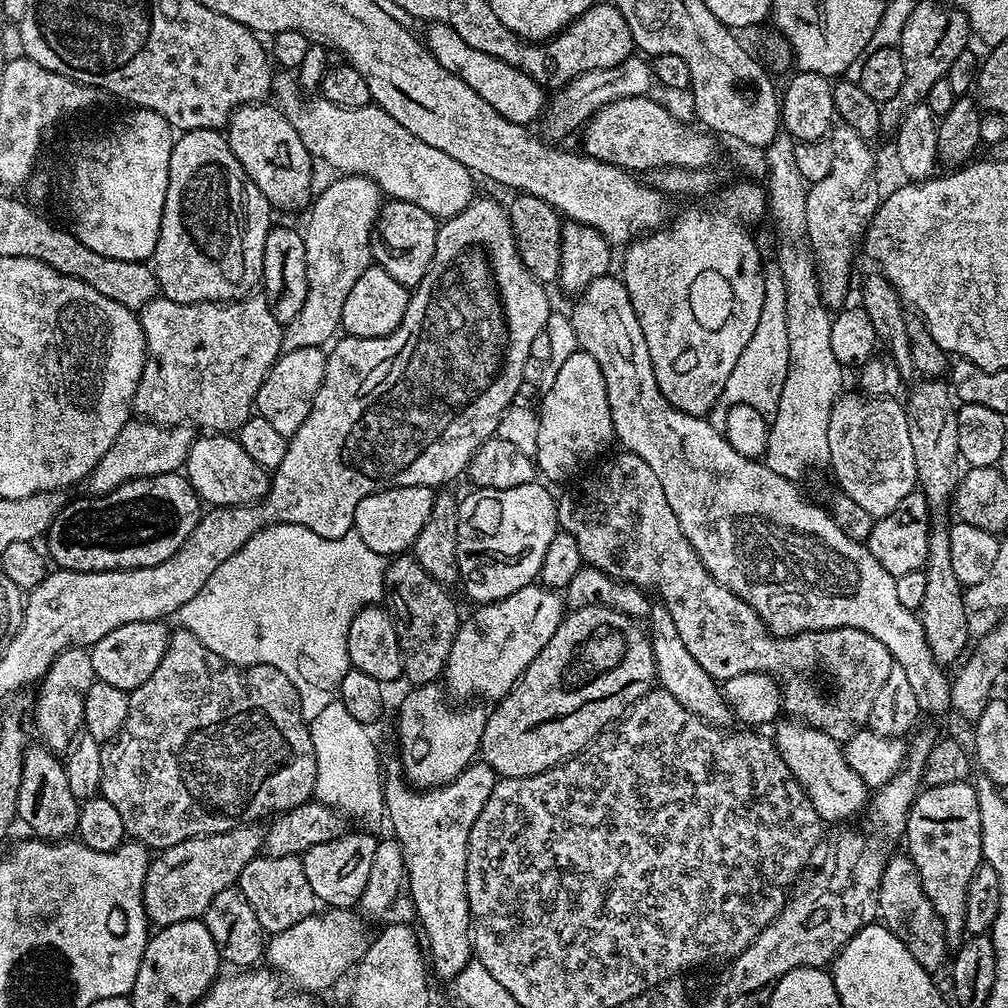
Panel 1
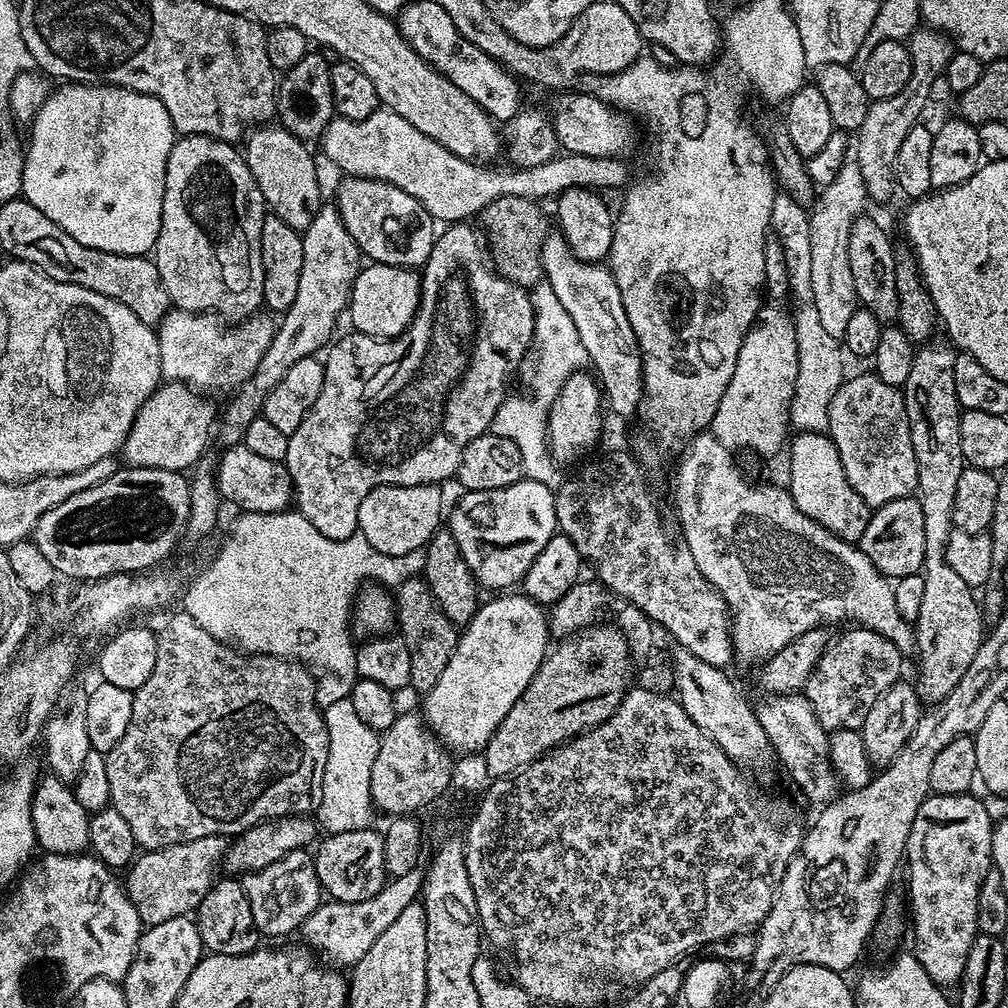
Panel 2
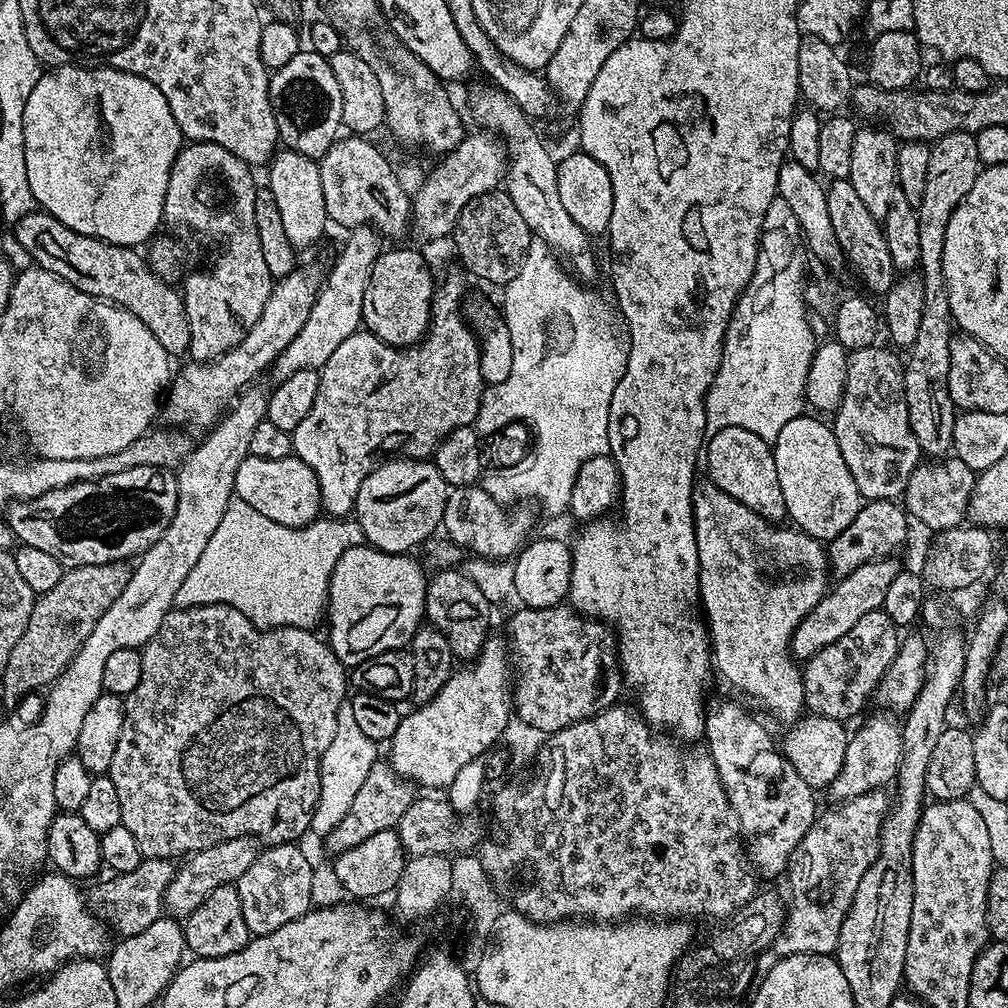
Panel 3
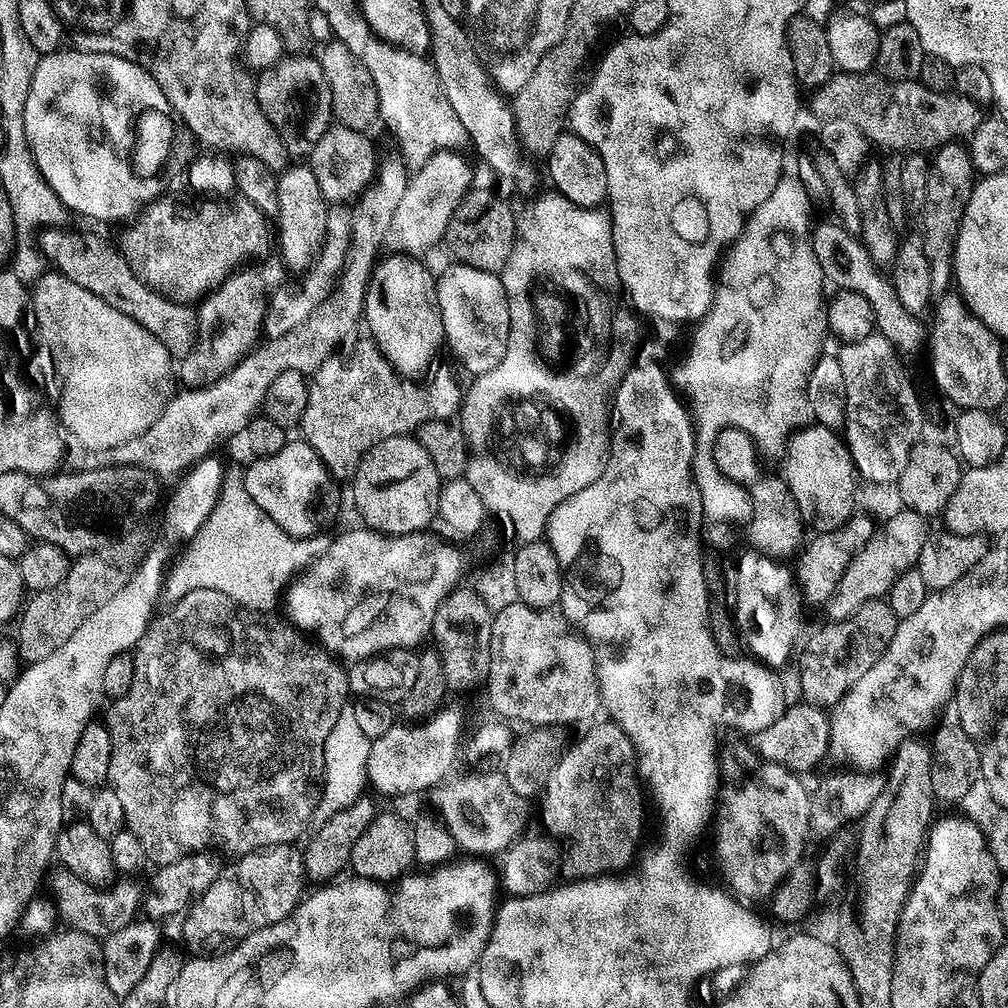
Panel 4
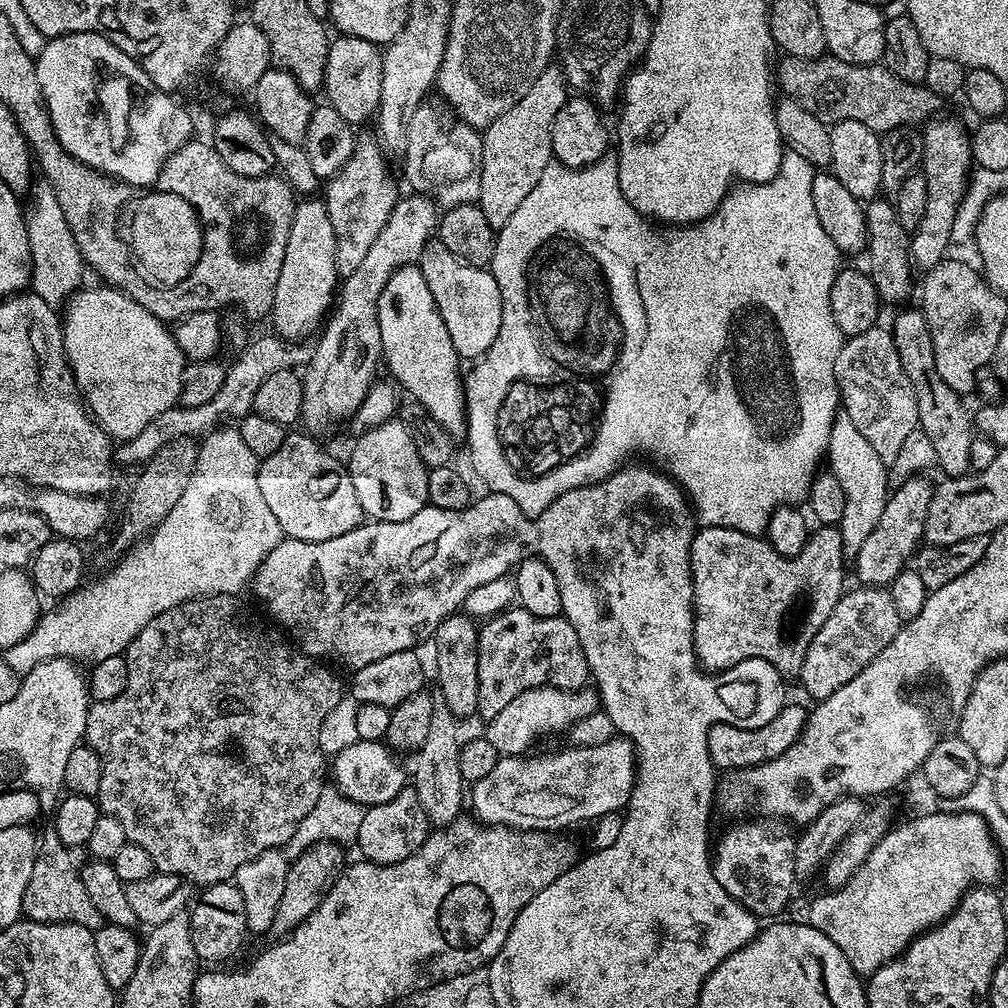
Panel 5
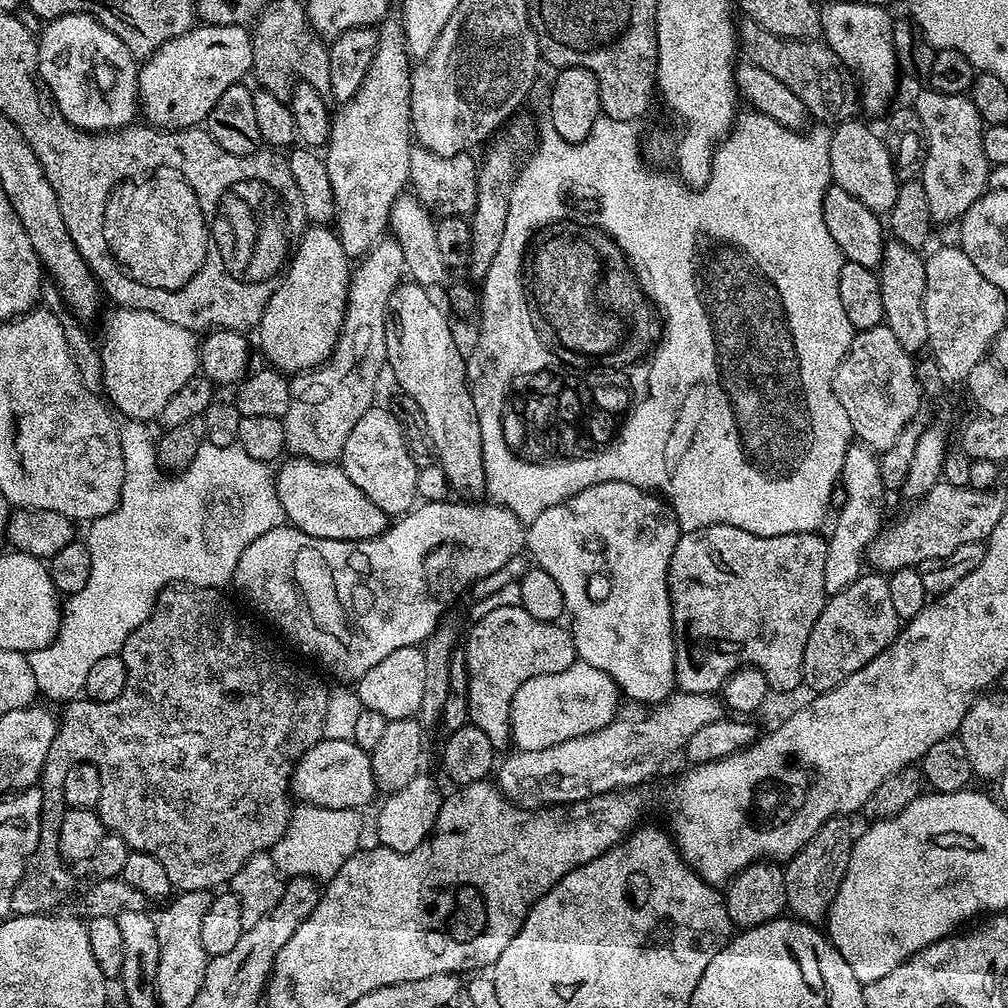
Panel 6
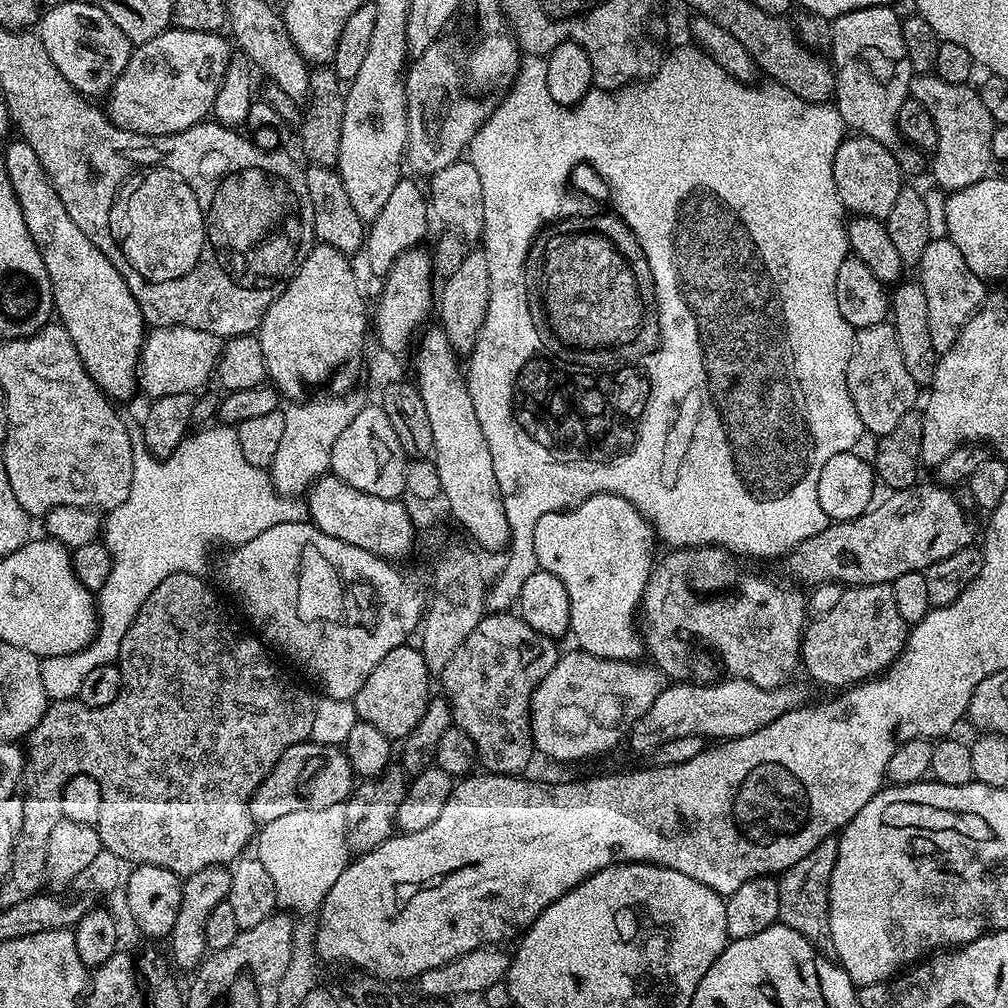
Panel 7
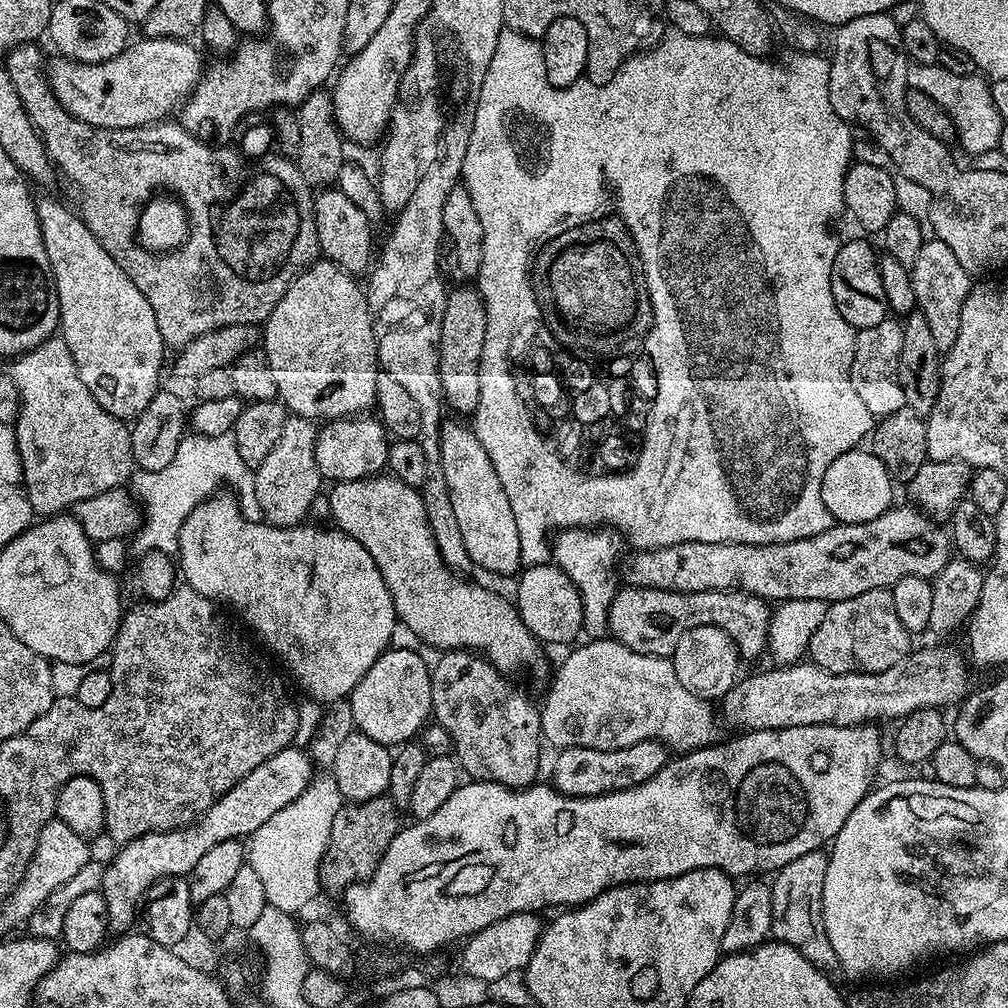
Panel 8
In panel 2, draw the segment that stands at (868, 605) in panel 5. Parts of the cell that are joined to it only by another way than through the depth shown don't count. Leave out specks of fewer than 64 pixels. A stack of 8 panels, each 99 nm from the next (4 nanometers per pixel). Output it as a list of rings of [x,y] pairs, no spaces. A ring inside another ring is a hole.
[[[852,626],[845,636],[840,636],[831,641],[822,658],[816,663],[816,669],[804,683],[802,694],[810,702],[818,722],[825,730],[838,728],[860,729],[866,722],[866,714],[870,714],[870,706],[878,702],[878,694],[882,694],[891,684],[897,683],[900,676],[900,660],[902,653],[890,638],[878,634],[874,630],[863,626]]]

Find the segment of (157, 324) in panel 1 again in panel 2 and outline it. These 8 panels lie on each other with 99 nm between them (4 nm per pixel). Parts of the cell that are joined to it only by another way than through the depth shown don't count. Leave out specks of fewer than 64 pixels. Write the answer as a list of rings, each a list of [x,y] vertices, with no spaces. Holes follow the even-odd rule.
[[[169,311],[158,325],[160,375],[165,381],[177,380],[204,394],[232,394],[254,374],[275,333],[276,324],[268,314],[253,314],[229,326],[212,314]]]

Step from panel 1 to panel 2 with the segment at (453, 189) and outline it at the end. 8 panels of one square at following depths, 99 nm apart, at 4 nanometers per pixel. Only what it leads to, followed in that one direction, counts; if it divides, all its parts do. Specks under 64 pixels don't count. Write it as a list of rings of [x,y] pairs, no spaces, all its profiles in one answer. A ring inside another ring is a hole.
[[[385,108],[376,109],[374,114],[364,119],[333,117],[321,136],[320,146],[345,175],[370,177],[398,186],[411,197],[418,198],[433,219],[442,224],[459,223],[475,217],[498,197],[524,197],[540,202],[542,198],[554,198],[575,187],[596,190],[625,187],[628,178],[626,160],[621,157],[572,153],[558,154],[542,166],[498,171],[492,168],[494,166],[466,160],[446,150],[406,118]]]

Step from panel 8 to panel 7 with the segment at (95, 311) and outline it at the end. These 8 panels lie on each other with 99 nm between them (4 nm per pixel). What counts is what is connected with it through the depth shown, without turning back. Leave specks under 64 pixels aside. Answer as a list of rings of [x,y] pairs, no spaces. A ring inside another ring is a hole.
[[[13,138],[4,148],[2,162],[6,166],[6,174],[10,178],[10,186],[18,198],[18,206],[22,210],[22,222],[26,222],[26,230],[30,230],[30,238],[34,238],[34,246],[38,246],[38,254],[42,254],[42,262],[46,262],[46,270],[50,274],[52,287],[52,303],[59,323],[70,334],[74,346],[78,350],[78,358],[82,358],[84,368],[90,378],[99,386],[105,396],[116,400],[128,400],[138,392],[138,369],[140,366],[140,350],[144,346],[146,325],[144,315],[134,298],[130,288],[114,270],[110,258],[98,250],[77,224],[66,214],[66,206],[62,206],[62,198],[58,198],[58,190],[50,182],[46,170],[42,170],[42,162],[38,162],[38,154],[25,140]]]

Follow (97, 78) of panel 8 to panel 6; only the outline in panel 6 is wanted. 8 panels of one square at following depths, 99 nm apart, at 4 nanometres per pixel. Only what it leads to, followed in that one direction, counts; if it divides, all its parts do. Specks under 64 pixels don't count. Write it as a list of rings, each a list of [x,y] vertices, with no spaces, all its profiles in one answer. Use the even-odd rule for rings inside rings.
[[[201,23],[181,36],[172,36],[139,65],[139,111],[149,125],[160,130],[195,128],[207,121],[214,102],[251,70],[252,32],[247,27]]]

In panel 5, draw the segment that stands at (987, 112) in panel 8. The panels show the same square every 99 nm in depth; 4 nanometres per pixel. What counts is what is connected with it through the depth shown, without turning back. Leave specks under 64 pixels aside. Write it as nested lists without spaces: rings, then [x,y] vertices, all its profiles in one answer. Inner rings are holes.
[[[933,119],[923,125],[924,159],[922,174],[926,178],[926,214],[922,214],[922,222],[910,233],[912,241],[912,262],[917,269],[927,270],[938,266],[941,260],[949,255],[948,248],[952,244],[954,230],[954,214],[965,192],[968,191],[970,173],[974,168],[972,158],[972,142],[969,129],[964,129],[956,120]]]

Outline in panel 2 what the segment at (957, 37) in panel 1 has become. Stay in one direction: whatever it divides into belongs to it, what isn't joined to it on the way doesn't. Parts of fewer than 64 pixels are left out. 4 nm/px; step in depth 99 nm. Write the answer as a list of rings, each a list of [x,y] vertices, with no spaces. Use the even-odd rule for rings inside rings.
[[[927,26],[917,28],[906,43],[912,63],[910,79],[906,81],[906,86],[902,86],[902,90],[898,90],[898,94],[894,94],[894,98],[882,98],[869,103],[866,118],[854,136],[854,159],[862,170],[862,182],[868,191],[868,199],[872,202],[888,200],[892,195],[897,195],[898,146],[902,146],[910,129],[917,127],[919,120],[916,119],[923,114],[924,107],[932,100],[930,86],[934,86],[934,81],[943,76],[944,67],[950,62],[954,51],[951,36]]]

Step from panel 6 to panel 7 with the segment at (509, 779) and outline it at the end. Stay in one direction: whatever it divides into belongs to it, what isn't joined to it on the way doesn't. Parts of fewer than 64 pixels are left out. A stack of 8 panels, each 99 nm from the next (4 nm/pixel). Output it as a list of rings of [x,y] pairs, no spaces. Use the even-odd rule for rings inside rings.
[[[717,679],[711,683],[672,682],[654,698],[654,706],[630,729],[630,741],[636,752],[655,753],[660,745],[674,738],[702,736],[712,742],[749,736],[797,707],[791,687],[763,688],[754,682]]]

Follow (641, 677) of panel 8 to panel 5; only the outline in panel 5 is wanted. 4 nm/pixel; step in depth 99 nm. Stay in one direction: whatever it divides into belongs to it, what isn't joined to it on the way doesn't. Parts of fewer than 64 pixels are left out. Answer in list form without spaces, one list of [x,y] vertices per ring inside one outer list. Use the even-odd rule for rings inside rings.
[[[585,686],[579,690],[571,688],[531,688],[494,714],[494,718],[487,721],[486,737],[500,756],[524,756],[528,747],[539,736],[548,736],[551,732],[564,732],[575,726],[579,720],[592,716],[601,707],[599,695],[591,687]]]

